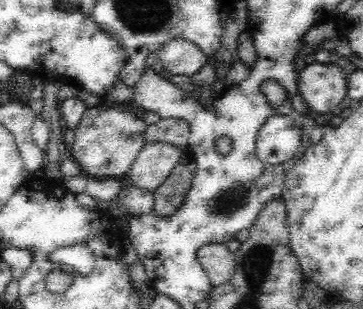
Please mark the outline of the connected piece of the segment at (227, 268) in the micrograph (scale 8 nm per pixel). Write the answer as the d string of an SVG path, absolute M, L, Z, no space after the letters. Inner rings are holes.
M206 245L198 249L198 261L212 287L222 287L236 273L236 255L228 249L228 245Z

